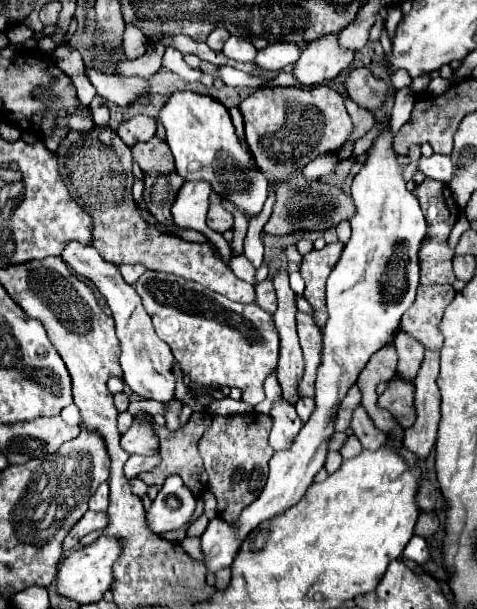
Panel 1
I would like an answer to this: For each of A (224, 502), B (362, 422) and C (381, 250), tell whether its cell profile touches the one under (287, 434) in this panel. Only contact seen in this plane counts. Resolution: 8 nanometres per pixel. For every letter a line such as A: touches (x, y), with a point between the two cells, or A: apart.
A: touches (269, 433)
B: apart
C: touches (292, 439)

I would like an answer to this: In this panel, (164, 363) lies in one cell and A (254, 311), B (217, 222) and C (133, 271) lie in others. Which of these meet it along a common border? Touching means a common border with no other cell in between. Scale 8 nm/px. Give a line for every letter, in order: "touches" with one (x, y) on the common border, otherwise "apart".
A: touches (153, 324)
B: apart
C: touches (122, 276)

